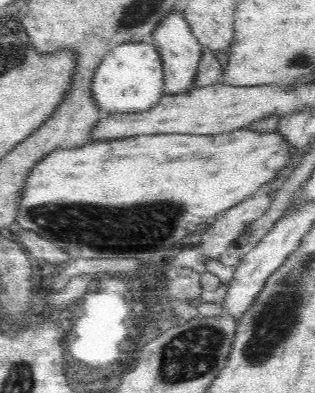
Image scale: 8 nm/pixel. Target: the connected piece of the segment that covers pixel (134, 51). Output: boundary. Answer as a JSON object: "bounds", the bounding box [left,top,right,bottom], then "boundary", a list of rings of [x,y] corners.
{"bounds":[90,41,164,114],"boundary":[[[148,41],[117,44],[97,66],[90,89],[93,101],[105,114],[145,112],[159,104],[163,91],[164,72],[157,49]]]}

